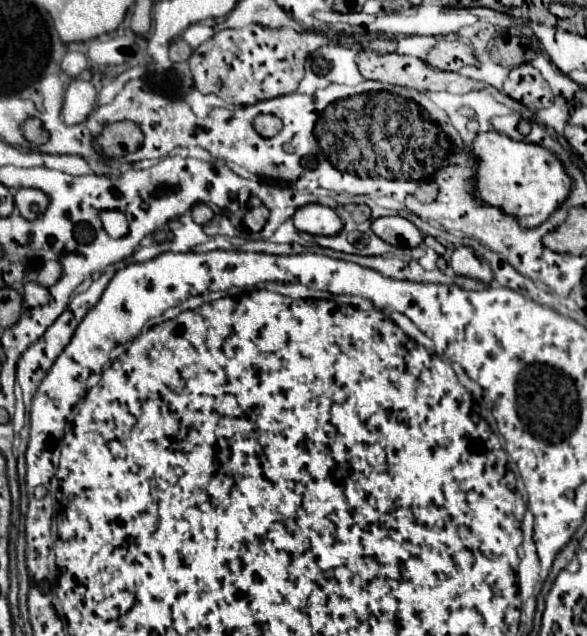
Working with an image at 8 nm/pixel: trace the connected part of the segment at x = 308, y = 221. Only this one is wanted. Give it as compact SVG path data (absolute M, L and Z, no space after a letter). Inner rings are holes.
M305 204L299 208L299 212L293 216L293 224L301 232L321 236L333 236L343 228L341 218L335 214L335 210L321 204Z

